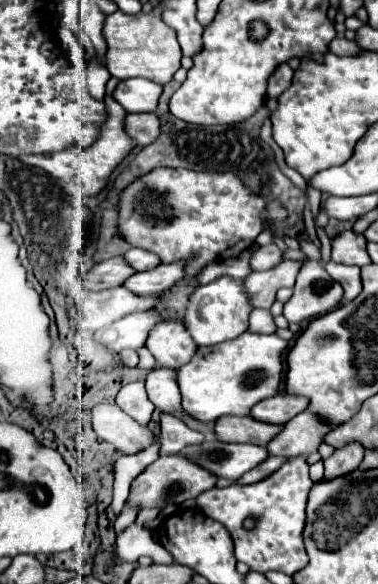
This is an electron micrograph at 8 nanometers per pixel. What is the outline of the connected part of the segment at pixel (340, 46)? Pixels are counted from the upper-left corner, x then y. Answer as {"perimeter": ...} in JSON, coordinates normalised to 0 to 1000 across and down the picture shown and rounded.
{"perimeter":[[[881,67],[870,74],[870,87],[886,94],[944,94],[955,87],[955,80],[934,70],[918,70],[918,67]]]}

